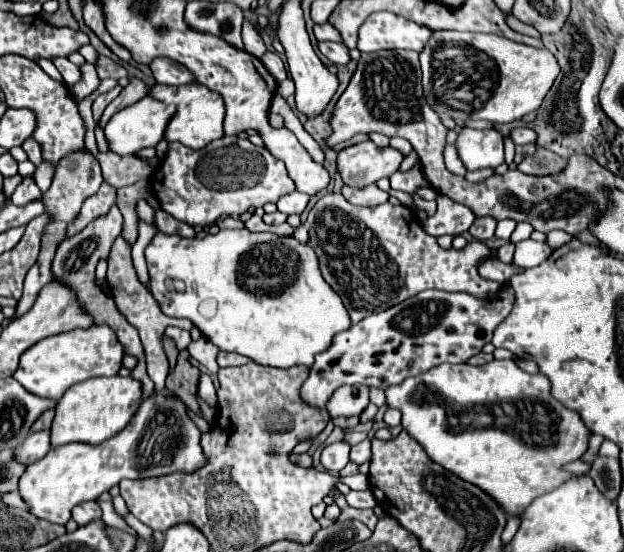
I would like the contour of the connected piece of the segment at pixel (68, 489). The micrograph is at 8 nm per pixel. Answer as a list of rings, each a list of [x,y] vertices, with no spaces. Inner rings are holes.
[[[163,392],[147,398],[131,424],[99,446],[87,446],[81,442],[51,448],[39,462],[27,466],[19,478],[19,494],[29,506],[29,512],[41,520],[67,524],[73,506],[97,500],[101,492],[119,484],[123,478],[153,478],[173,472],[193,472],[205,464],[203,450],[199,446],[201,430],[185,414],[185,406],[177,400],[169,400]]]

